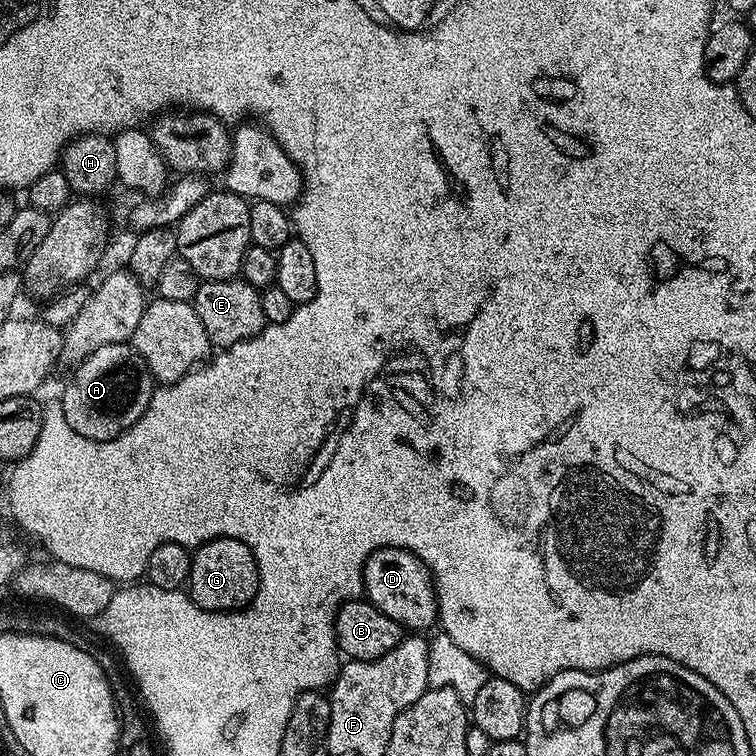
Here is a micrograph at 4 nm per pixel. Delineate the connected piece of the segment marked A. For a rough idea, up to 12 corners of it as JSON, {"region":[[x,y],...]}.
{"region":[[128,342],[75,365],[58,399],[70,430],[112,440],[154,391]]}

